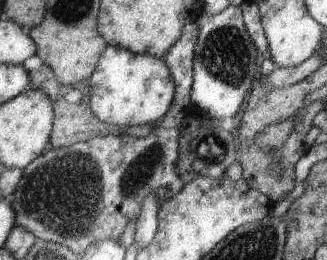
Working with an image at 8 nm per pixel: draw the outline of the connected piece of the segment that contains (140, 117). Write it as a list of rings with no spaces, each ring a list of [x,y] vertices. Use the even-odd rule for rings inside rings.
[[[107,46],[98,67],[88,80],[91,85],[90,106],[96,117],[121,128],[148,123],[153,125],[170,111],[175,99],[175,80],[167,62],[118,46]]]

